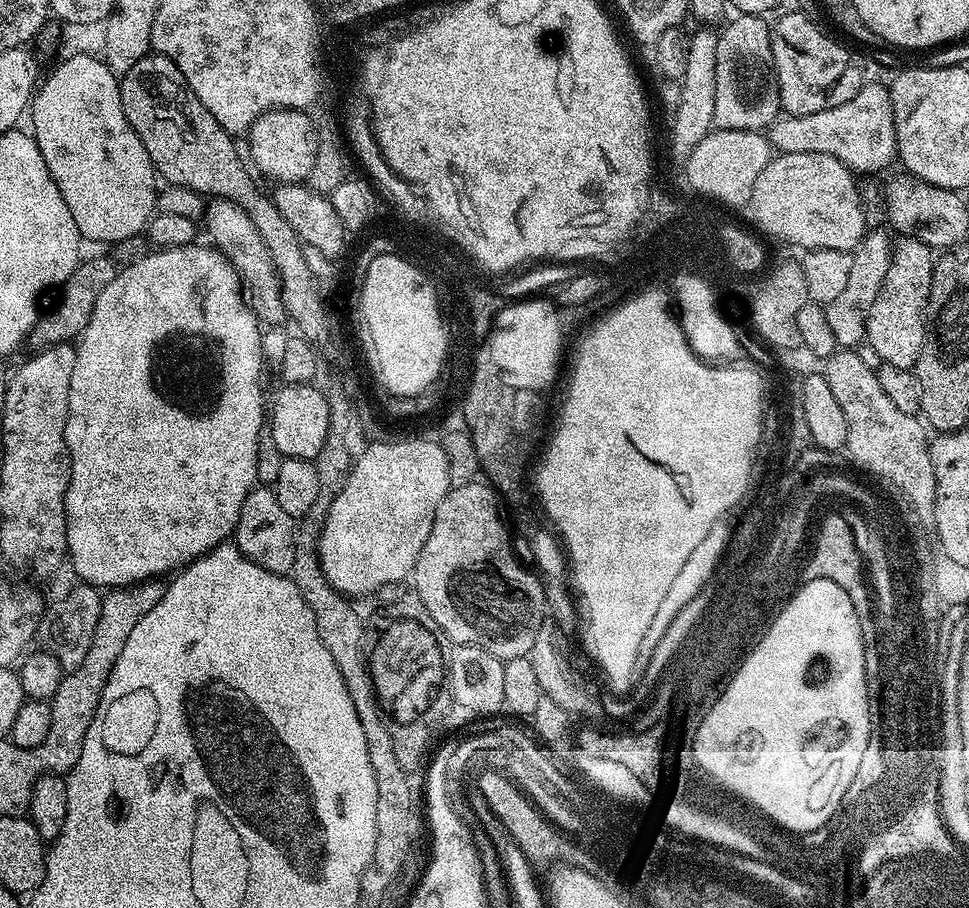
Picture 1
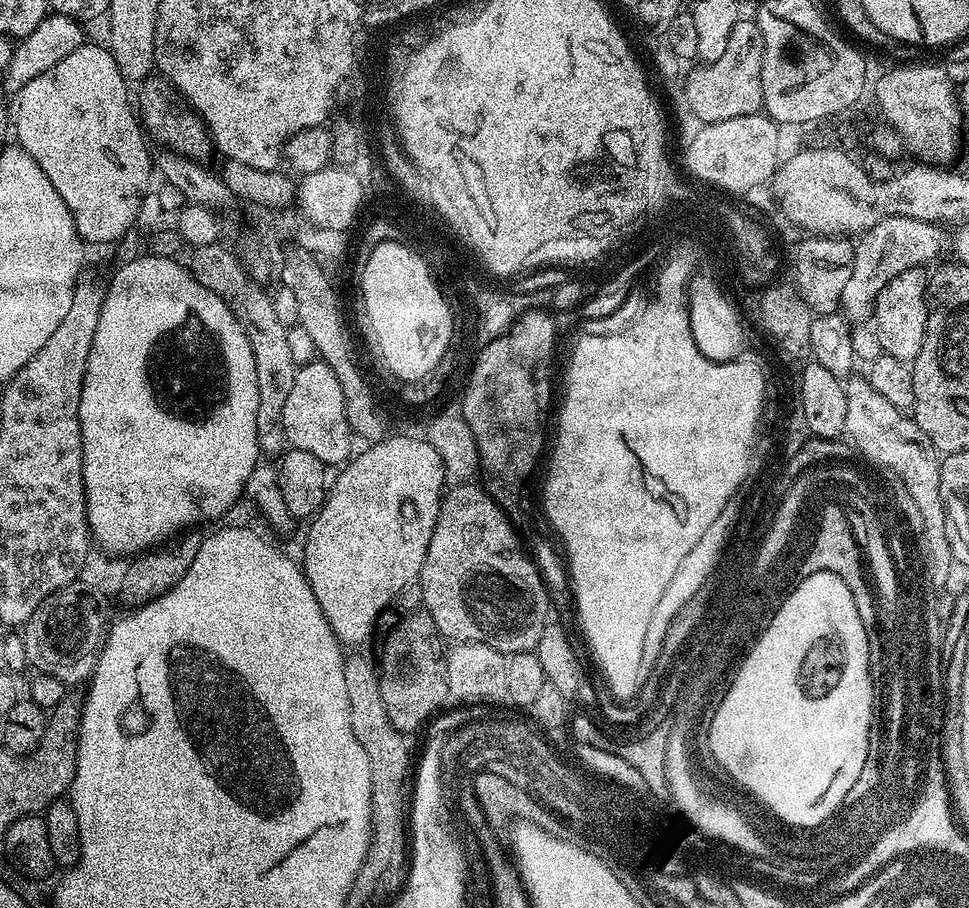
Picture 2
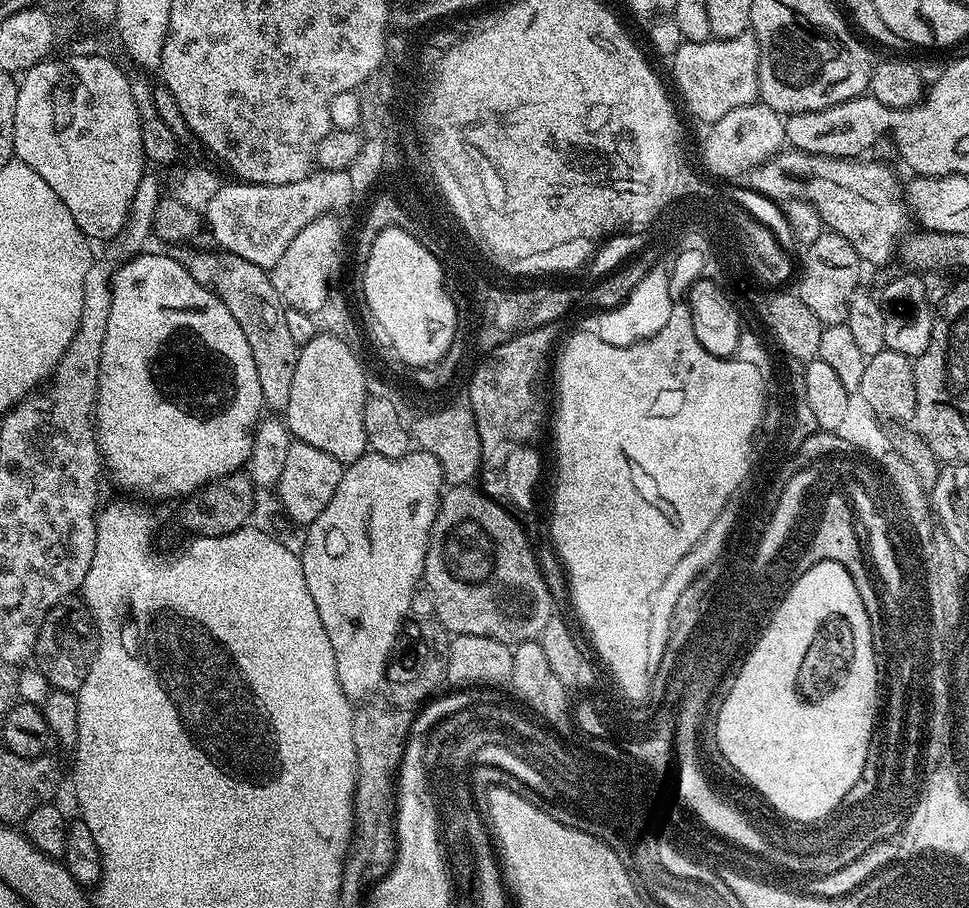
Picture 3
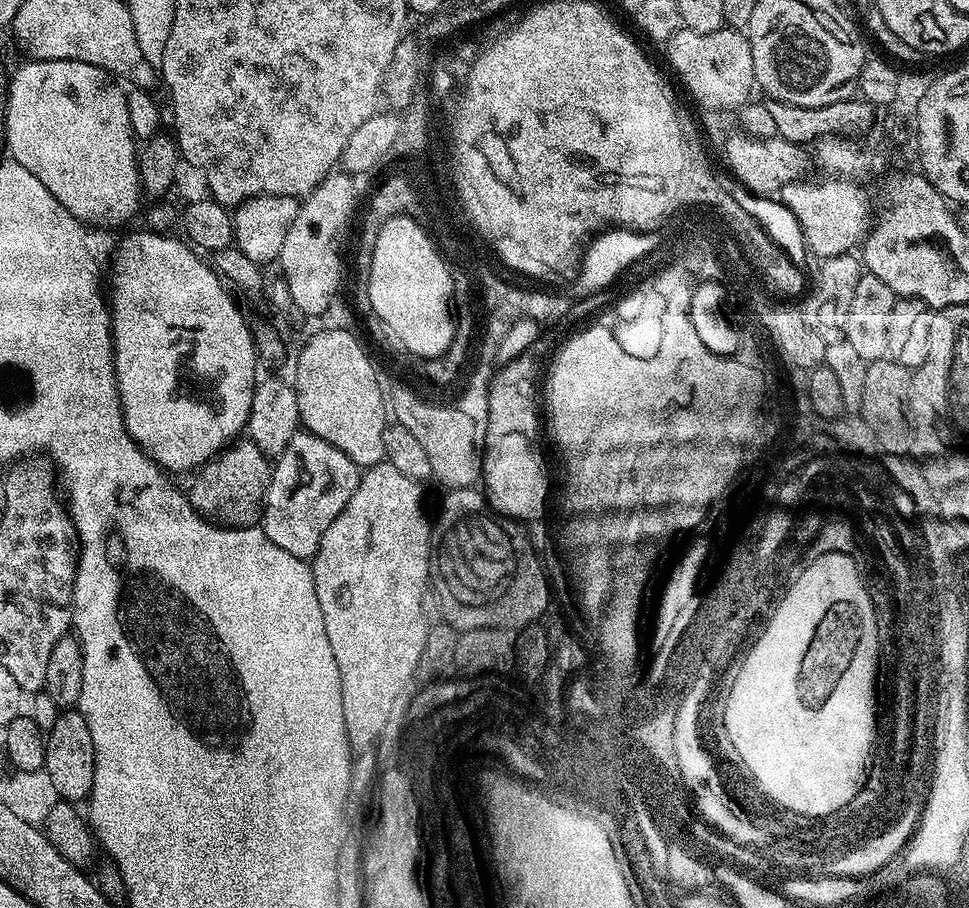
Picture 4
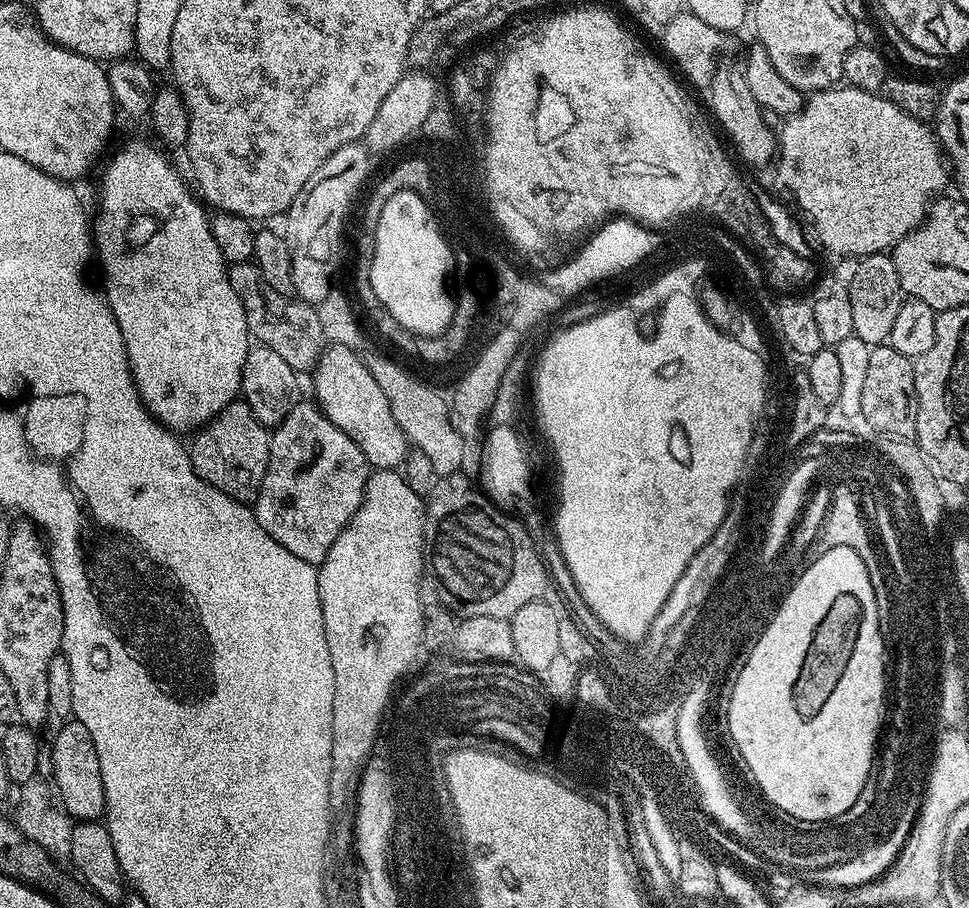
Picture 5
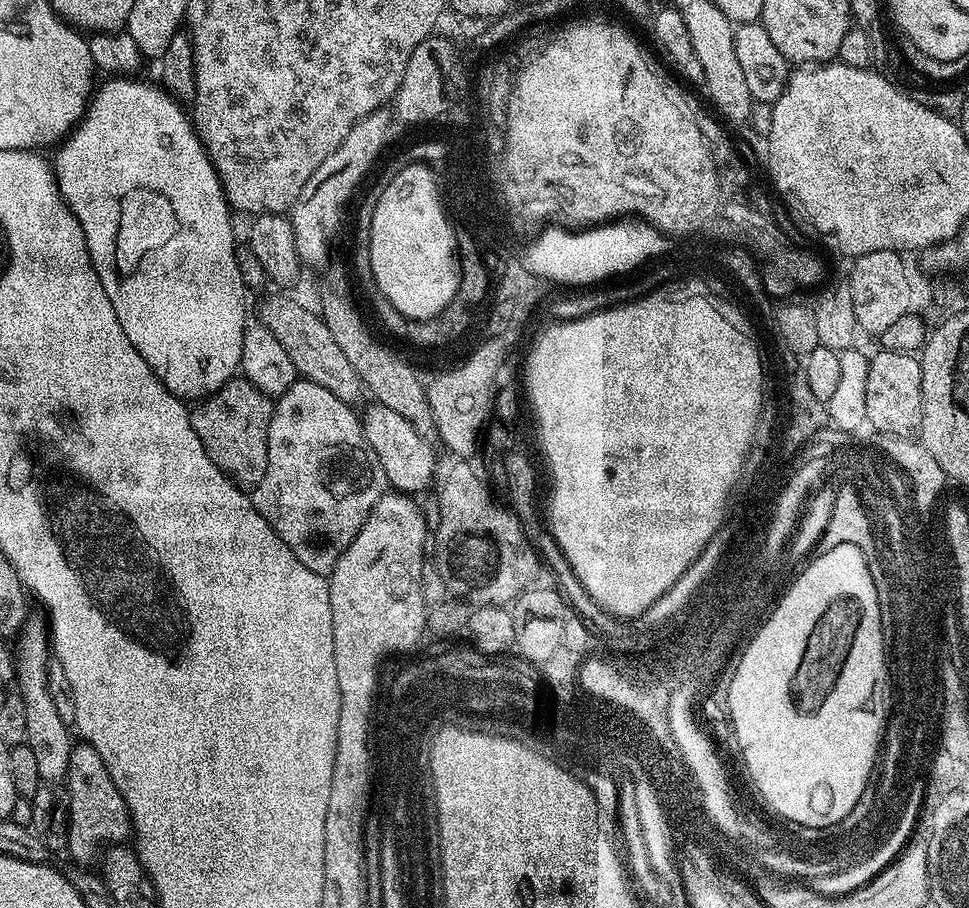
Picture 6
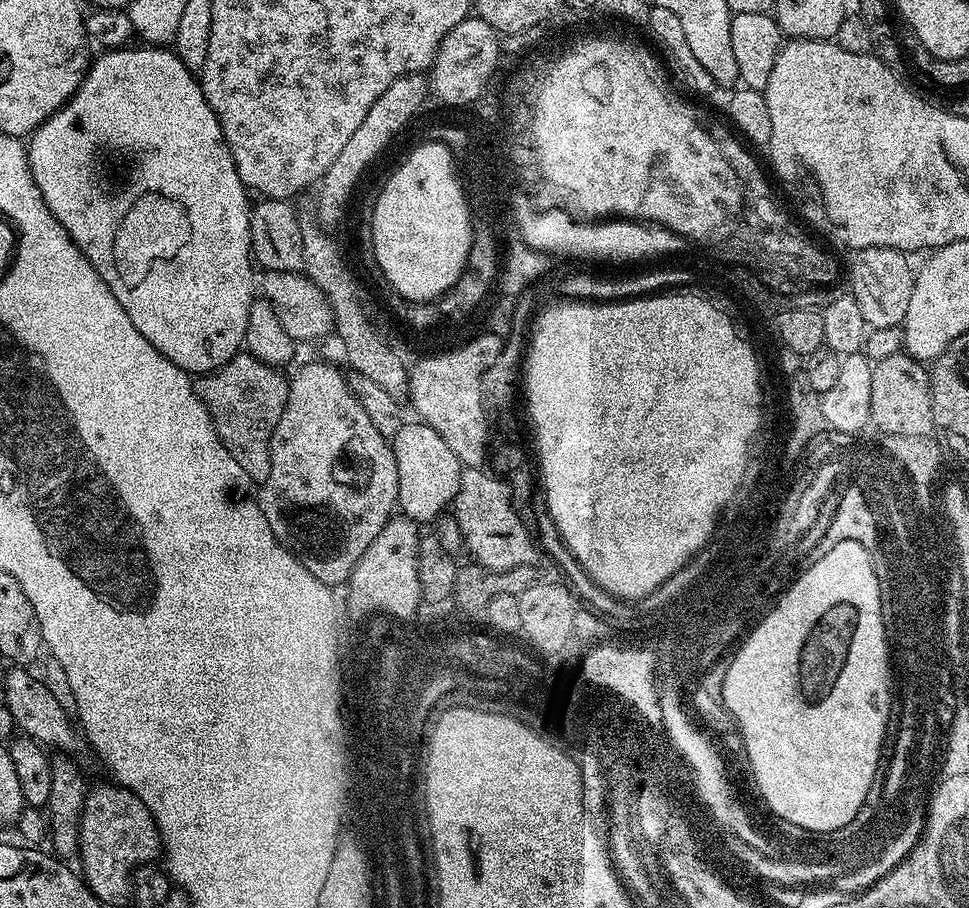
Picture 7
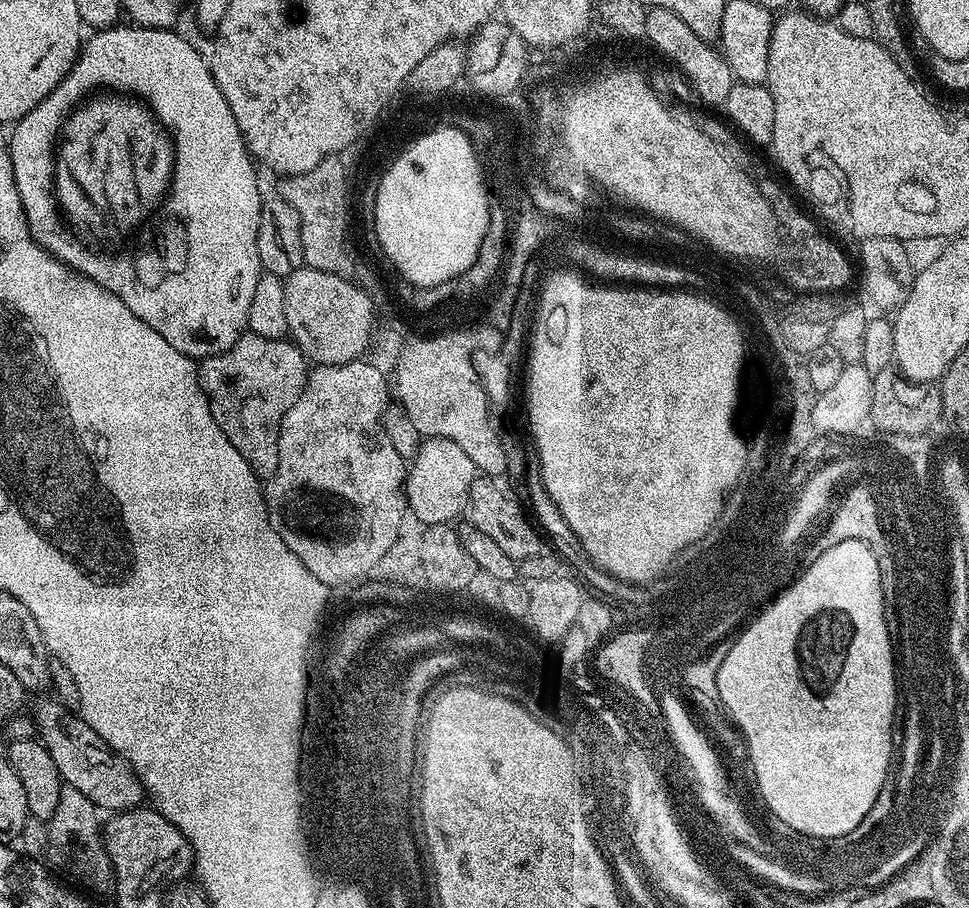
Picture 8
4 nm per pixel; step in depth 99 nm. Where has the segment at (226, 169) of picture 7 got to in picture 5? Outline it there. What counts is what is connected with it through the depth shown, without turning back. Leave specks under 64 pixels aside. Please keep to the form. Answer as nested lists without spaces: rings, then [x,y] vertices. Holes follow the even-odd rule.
[[[151,139],[148,140],[128,140],[112,157],[111,155],[107,157],[108,165],[100,176],[100,213],[94,216],[94,252],[98,257],[98,264],[100,260],[101,270],[104,271],[102,288],[106,293],[108,308],[120,327],[122,342],[128,355],[128,365],[140,400],[159,424],[171,428],[177,434],[185,434],[184,432],[191,433],[193,430],[203,428],[227,404],[233,403],[241,395],[242,370],[248,357],[250,337],[242,302],[236,297],[228,281],[229,265],[225,263],[222,253],[219,252],[218,243],[214,240],[209,213],[204,213],[205,205],[198,199],[190,184],[188,189],[188,184],[180,177],[179,170],[168,161],[169,153],[157,147]]]

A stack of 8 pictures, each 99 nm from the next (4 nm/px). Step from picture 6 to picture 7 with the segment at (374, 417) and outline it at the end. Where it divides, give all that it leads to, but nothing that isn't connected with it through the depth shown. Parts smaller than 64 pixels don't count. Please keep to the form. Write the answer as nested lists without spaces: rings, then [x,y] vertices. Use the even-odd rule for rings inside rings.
[[[404,422],[390,443],[398,466],[399,511],[410,518],[431,518],[432,513],[447,509],[456,498],[462,465],[438,431],[422,422]]]

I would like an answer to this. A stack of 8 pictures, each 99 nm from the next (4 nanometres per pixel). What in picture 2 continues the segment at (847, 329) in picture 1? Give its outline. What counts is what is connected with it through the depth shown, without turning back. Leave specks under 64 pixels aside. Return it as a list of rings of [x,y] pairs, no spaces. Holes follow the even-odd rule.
[[[894,215],[887,216],[863,233],[855,243],[854,272],[842,292],[840,312],[844,320],[852,324],[869,321],[875,313],[878,294],[886,288],[886,283],[905,270],[925,267],[936,259],[943,259],[942,256],[951,249],[951,235],[945,232],[941,225]]]

